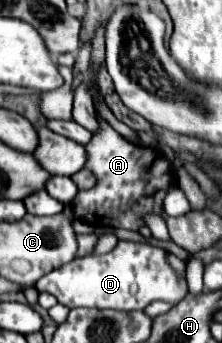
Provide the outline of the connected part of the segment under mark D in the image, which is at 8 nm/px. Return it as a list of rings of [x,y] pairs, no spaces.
[[[120,240],[108,254],[74,258],[72,262],[52,270],[36,282],[38,292],[48,292],[68,308],[112,308],[112,310],[144,310],[154,300],[178,304],[188,294],[186,278],[176,274],[162,248]]]

